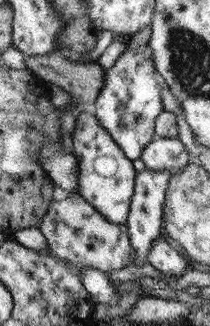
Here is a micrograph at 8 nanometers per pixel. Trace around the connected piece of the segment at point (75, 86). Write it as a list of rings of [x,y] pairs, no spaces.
[[[59,50],[43,56],[26,56],[27,70],[67,91],[85,108],[92,109],[103,88],[106,70],[97,62],[84,64],[63,55]]]

